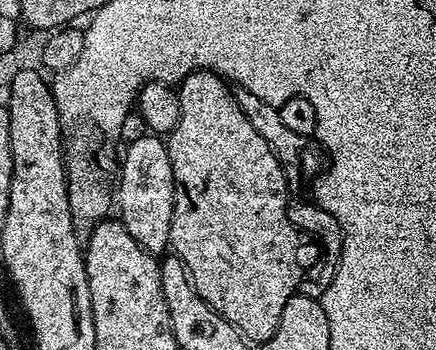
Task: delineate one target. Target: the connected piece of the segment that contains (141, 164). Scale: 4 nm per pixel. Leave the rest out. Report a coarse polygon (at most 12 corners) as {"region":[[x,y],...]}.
{"region":[[160,135],[120,157],[115,208],[148,252],[170,247],[175,182]]}

